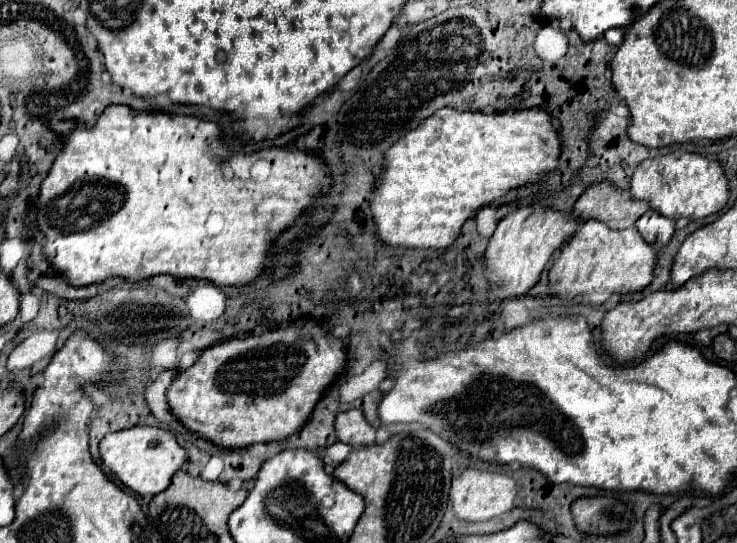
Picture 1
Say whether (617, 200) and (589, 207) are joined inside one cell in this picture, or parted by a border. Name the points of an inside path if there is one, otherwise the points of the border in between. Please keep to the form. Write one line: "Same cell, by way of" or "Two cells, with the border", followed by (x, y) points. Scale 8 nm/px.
Same cell, by way of (605, 194)

